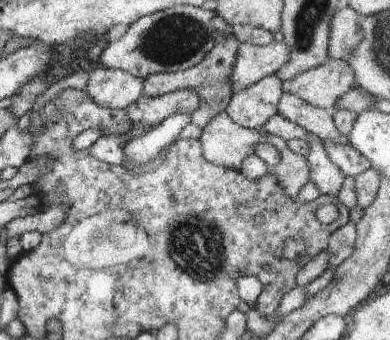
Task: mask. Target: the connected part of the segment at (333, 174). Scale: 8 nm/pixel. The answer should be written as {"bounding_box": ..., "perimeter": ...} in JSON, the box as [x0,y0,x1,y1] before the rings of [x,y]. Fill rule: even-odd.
{"bounding_box":[309,139,345,195],"perimeter":[[[311,139],[309,143],[309,181],[315,184],[315,187],[323,195],[337,195],[337,192],[345,181],[345,175],[340,169],[333,165],[333,161],[327,157],[327,151],[321,143],[321,139]]]}

